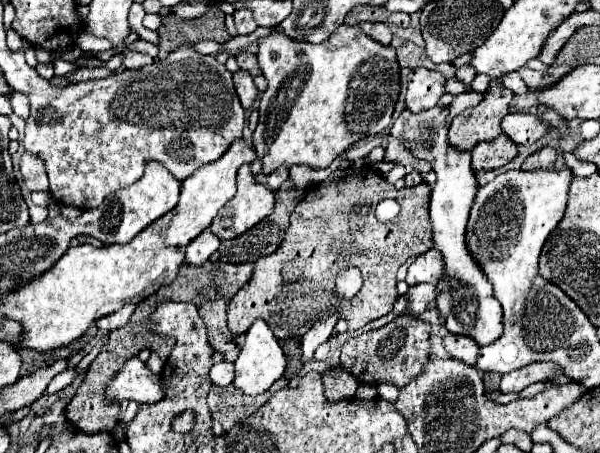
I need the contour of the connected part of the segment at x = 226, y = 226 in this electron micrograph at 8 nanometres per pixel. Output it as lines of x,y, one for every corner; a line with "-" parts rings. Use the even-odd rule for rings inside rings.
241,165
237,173
237,193
217,213
211,223
211,231
219,239
233,239
267,217
273,211
273,205
273,191
267,191
267,187
255,183
249,165

